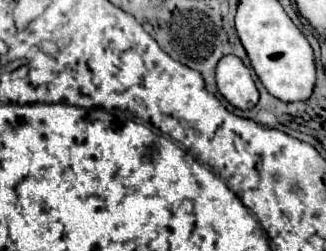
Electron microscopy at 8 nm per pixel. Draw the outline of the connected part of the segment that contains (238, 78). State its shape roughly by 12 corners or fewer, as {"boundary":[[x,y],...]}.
{"boundary":[[239,57],[217,65],[219,93],[237,109],[251,109],[259,91]]}

